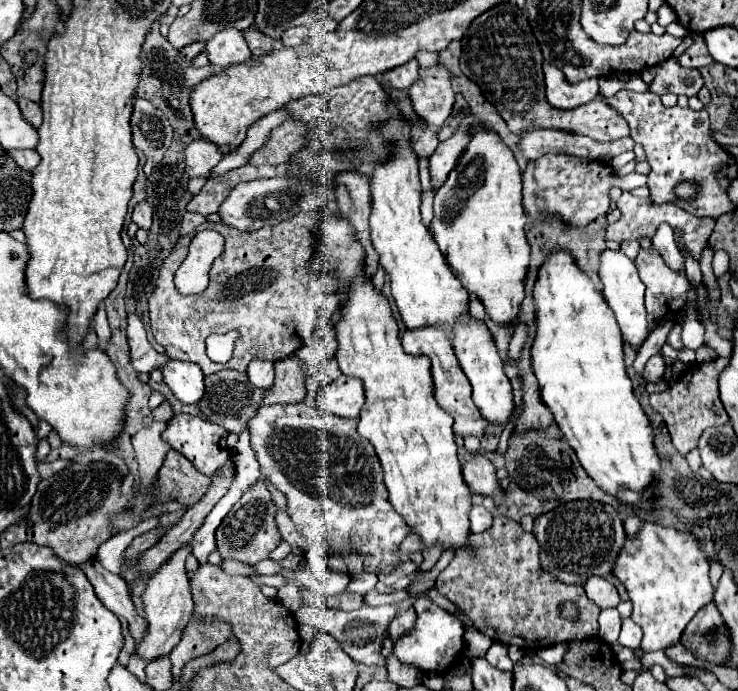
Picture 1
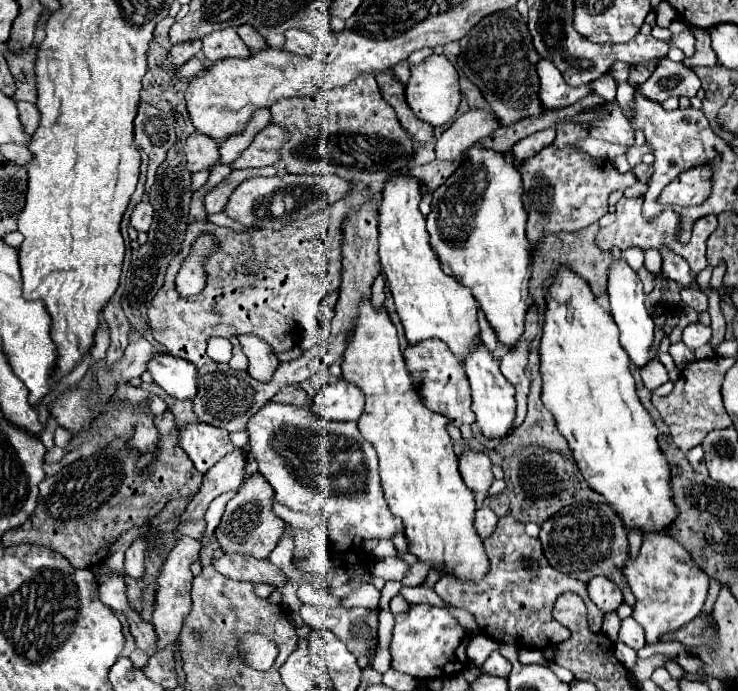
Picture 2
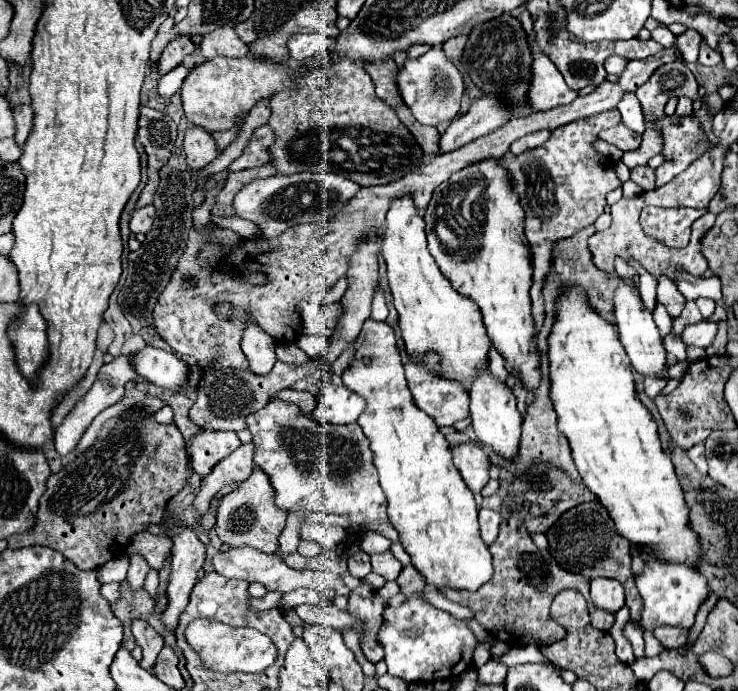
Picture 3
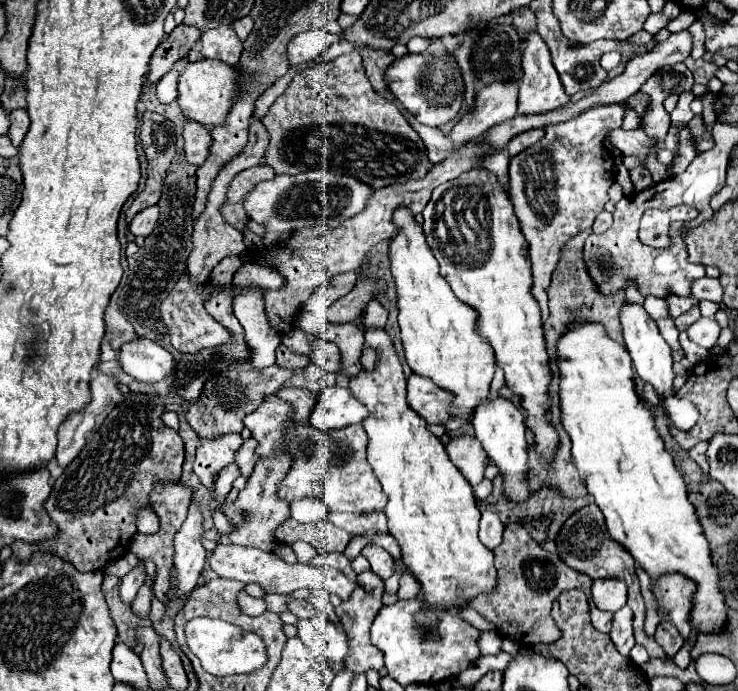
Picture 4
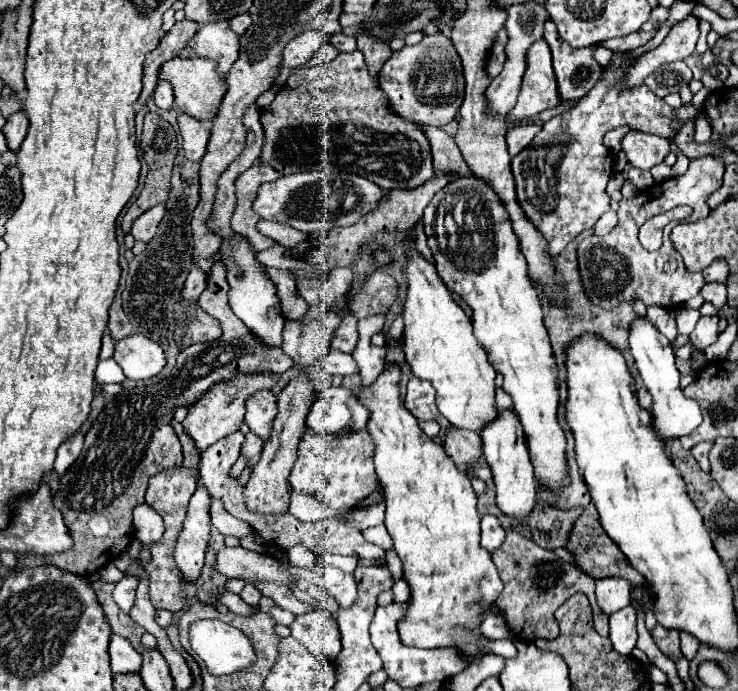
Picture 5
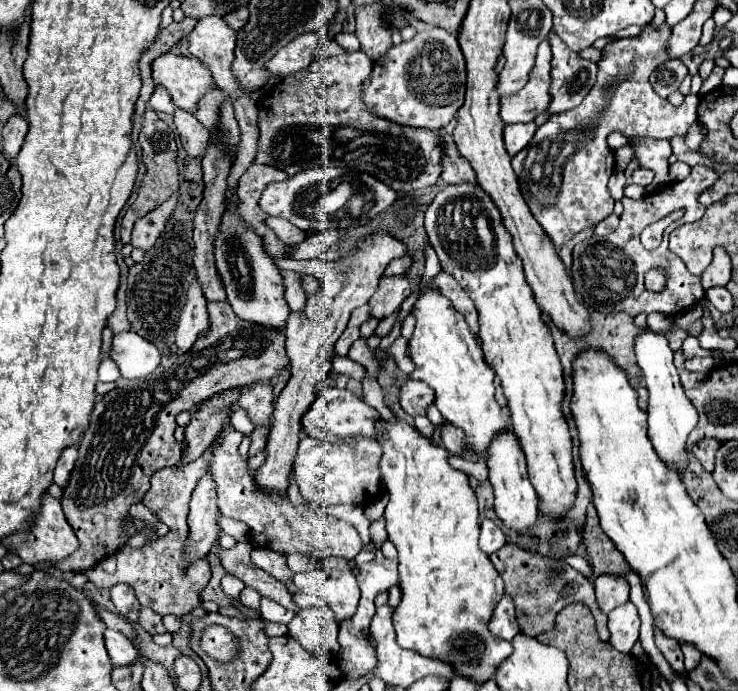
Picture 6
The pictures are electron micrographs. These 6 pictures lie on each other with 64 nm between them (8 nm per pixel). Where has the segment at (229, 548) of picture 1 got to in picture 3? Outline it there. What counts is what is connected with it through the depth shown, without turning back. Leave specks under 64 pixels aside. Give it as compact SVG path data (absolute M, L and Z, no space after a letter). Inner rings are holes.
M254 468L250 478L244 480L236 490L232 490L222 500L218 510L216 532L218 538L230 548L250 546L264 554L272 554L278 548L278 536L282 534L284 526L286 526L286 512L274 504L274 488L268 476L260 468Z

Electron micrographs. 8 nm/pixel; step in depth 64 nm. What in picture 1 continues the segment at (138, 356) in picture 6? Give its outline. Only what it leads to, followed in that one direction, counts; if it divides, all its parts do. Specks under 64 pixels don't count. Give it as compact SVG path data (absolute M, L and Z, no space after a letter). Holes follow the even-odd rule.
M170 360L162 366L164 382L172 388L174 396L184 404L198 404L204 398L206 384L202 370L192 362Z

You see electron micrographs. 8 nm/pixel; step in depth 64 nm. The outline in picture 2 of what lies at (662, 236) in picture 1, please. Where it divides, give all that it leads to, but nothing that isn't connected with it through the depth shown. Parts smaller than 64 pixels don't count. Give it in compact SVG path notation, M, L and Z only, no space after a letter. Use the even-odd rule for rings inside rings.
M658 248L660 256L662 256L662 270L666 276L670 276L672 280L676 280L682 288L688 288L692 284L690 276L688 276L688 262L674 254L670 248Z

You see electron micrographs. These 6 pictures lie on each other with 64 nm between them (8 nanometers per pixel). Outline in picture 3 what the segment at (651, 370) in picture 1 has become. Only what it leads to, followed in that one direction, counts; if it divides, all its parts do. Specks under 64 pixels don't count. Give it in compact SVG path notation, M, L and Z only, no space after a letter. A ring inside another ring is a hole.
M648 376L648 378L644 378L644 392L646 392L650 398L654 398L656 394L660 394L660 390L666 386L666 382L668 382L666 376L664 376L664 380L656 380L656 376L654 376L654 378Z

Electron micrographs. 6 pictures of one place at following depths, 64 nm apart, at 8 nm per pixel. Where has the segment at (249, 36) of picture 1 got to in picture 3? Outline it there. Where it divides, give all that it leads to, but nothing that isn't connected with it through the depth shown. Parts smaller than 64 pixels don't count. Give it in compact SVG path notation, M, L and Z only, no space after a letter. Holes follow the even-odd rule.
M246 20L246 22L236 24L236 34L238 34L246 44L256 42L256 32L254 32L254 28L252 28L252 20Z

